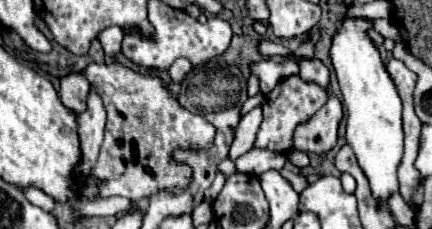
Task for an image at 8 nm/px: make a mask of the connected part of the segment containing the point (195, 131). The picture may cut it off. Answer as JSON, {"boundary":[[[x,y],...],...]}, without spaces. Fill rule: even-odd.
{"boundary":[[[92,62],[86,68],[88,82],[96,86],[108,112],[104,142],[94,174],[106,180],[100,196],[126,196],[132,200],[150,198],[158,192],[182,194],[192,182],[192,168],[174,160],[176,150],[200,152],[214,146],[216,128],[200,114],[192,114],[172,96],[168,82],[160,76],[134,72],[120,62]]]}

